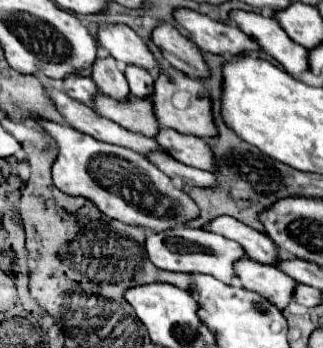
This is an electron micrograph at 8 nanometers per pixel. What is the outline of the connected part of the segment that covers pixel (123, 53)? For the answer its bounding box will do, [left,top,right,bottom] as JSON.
[97,24,161,72]

